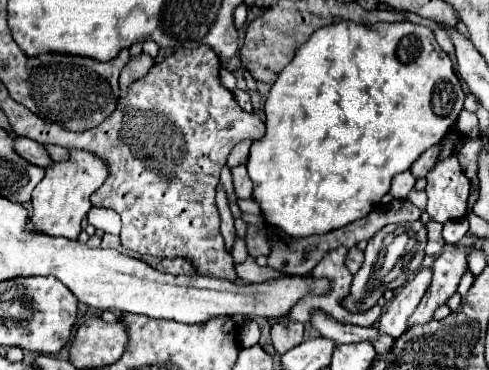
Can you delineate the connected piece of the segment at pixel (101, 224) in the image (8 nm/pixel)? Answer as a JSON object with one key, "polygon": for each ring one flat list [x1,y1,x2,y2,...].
{"polygon":[[92,207,92,209,88,211,88,223,94,225,96,229,102,229,104,233,120,234,121,218,118,213,114,213,112,209]]}

